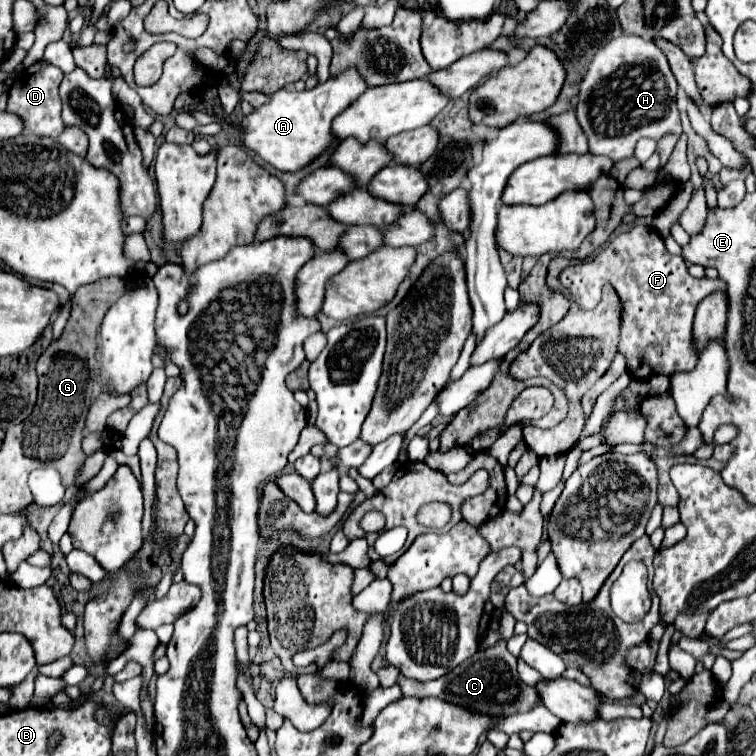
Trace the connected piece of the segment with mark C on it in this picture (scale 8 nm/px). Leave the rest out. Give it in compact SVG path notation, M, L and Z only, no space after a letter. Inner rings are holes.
M499 640L495 646L489 646L483 652L477 652L459 668L451 670L447 676L441 676L431 682L417 682L409 680L405 676L399 676L397 682L403 690L403 696L439 696L441 700L447 700L451 704L459 704L471 712L479 712L493 718L507 718L513 714L529 712L539 704L539 692L535 692L535 686L527 686L519 680L517 674L517 658L509 654L507 642Z

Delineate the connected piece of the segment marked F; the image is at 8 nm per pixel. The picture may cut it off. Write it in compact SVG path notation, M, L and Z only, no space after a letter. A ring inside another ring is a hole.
M635 226L625 234L617 234L593 260L569 266L561 272L561 284L571 290L573 300L591 310L601 300L601 290L610 283L623 304L623 326L619 352L627 356L627 370L633 378L649 378L653 374L689 372L697 366L691 324L697 304L715 290L725 290L721 278L693 278L683 258L667 252L661 236L653 228Z

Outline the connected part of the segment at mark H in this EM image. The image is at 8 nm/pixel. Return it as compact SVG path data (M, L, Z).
M619 36L593 58L579 90L577 120L587 134L589 150L619 162L633 154L639 138L659 140L663 134L681 134L675 104L677 82L661 48L639 36Z

